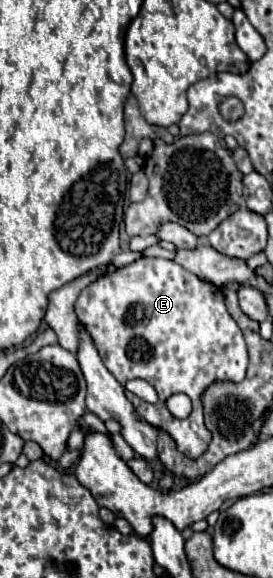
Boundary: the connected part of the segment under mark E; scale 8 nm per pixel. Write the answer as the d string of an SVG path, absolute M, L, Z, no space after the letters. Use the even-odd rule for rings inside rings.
M141 257L131 265L125 265L113 273L105 273L103 277L87 285L75 301L75 313L81 325L91 335L93 345L97 353L103 357L105 367L121 385L125 385L129 379L145 379L159 393L159 403L153 405L139 399L131 391L125 391L135 411L149 425L165 429L175 439L177 449L183 455L191 459L203 455L211 443L211 431L205 427L203 419L203 403L201 403L203 391L215 381L239 383L245 379L247 371L247 347L243 341L243 333L237 327L235 319L227 313L223 291L211 283L199 281L199 277L195 277L191 271L185 271L175 261ZM173 393L187 393L193 401L193 413L183 421L175 419L165 407L167 395Z

